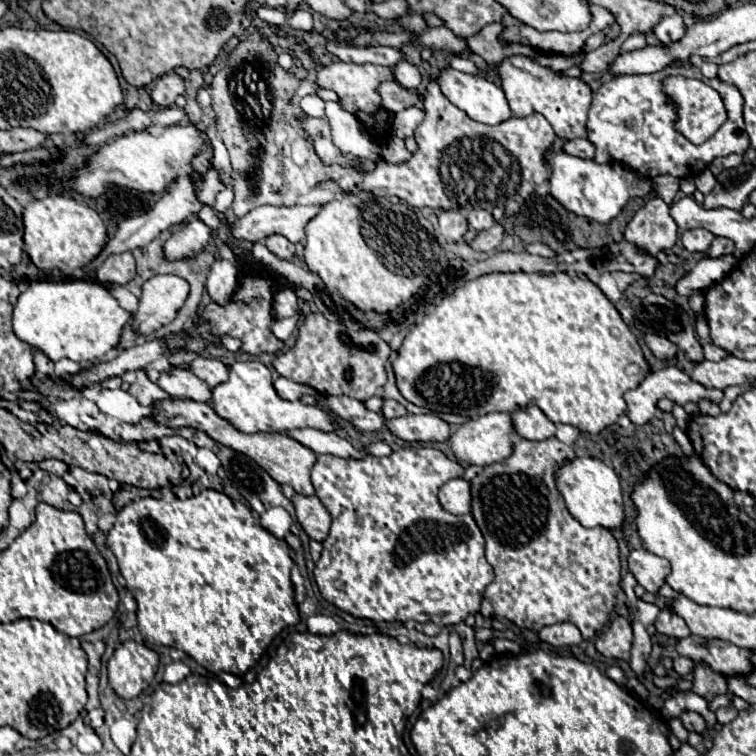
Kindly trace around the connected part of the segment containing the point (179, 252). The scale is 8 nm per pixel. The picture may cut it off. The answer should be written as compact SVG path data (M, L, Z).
M200 219L188 221L180 231L174 231L162 245L162 253L168 261L180 261L198 257L212 241L214 231Z

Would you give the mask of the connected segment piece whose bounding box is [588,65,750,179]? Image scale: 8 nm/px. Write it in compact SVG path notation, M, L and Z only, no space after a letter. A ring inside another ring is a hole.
M672 65L654 75L614 77L594 93L590 113L588 113L588 141L596 147L596 155L594 155L596 163L618 161L648 179L654 179L658 175L688 179L702 173L716 157L728 157L732 153L742 155L750 147L750 139L744 129L742 109L744 109L744 99L734 85L722 83L720 79L704 79L700 69L692 65ZM670 75L684 75L684 77L706 81L706 85L714 87L720 93L724 105L728 105L726 125L720 127L702 145L692 145L676 129L678 107L670 103L662 91L662 81Z

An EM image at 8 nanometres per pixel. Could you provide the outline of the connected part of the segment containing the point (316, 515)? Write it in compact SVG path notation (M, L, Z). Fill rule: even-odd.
M294 495L294 507L296 507L296 519L304 527L308 537L316 541L324 541L330 533L332 517L328 509L324 509L322 501L318 497Z

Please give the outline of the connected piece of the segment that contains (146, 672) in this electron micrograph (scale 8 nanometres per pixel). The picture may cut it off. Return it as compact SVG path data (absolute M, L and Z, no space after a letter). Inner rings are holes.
M120 643L108 661L108 683L122 699L138 697L154 679L158 653L144 643Z

